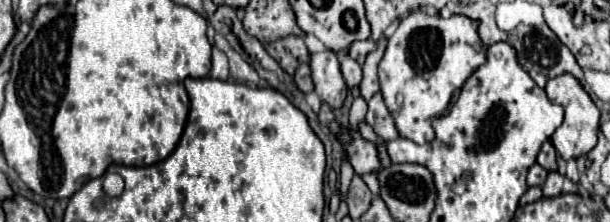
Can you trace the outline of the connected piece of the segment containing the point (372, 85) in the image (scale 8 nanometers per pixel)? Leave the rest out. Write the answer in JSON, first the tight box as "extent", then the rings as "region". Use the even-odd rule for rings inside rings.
{"extent":[361,39,387,101],"region":[[[379,39],[377,41],[377,47],[375,51],[369,53],[369,57],[365,59],[363,63],[363,81],[361,81],[361,97],[365,101],[369,101],[369,97],[373,97],[377,91],[379,91],[379,79],[377,79],[377,65],[383,57],[383,51],[385,51],[385,45],[387,45],[387,39]]]}

